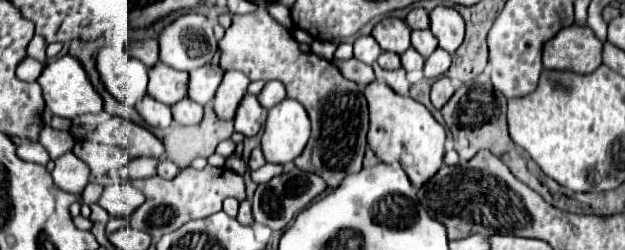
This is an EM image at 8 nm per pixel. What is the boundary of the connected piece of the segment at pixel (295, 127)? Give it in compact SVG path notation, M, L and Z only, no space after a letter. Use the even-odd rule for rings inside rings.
M286 97L268 109L262 151L268 163L286 165L306 147L310 137L310 119L302 103Z

